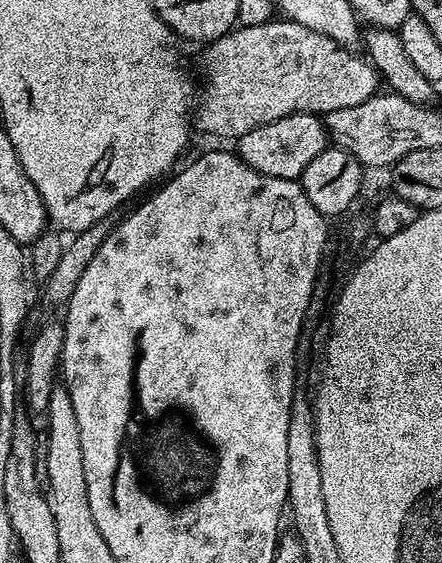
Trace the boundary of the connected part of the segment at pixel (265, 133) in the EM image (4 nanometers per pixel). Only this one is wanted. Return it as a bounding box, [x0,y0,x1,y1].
[234,115,329,180]

